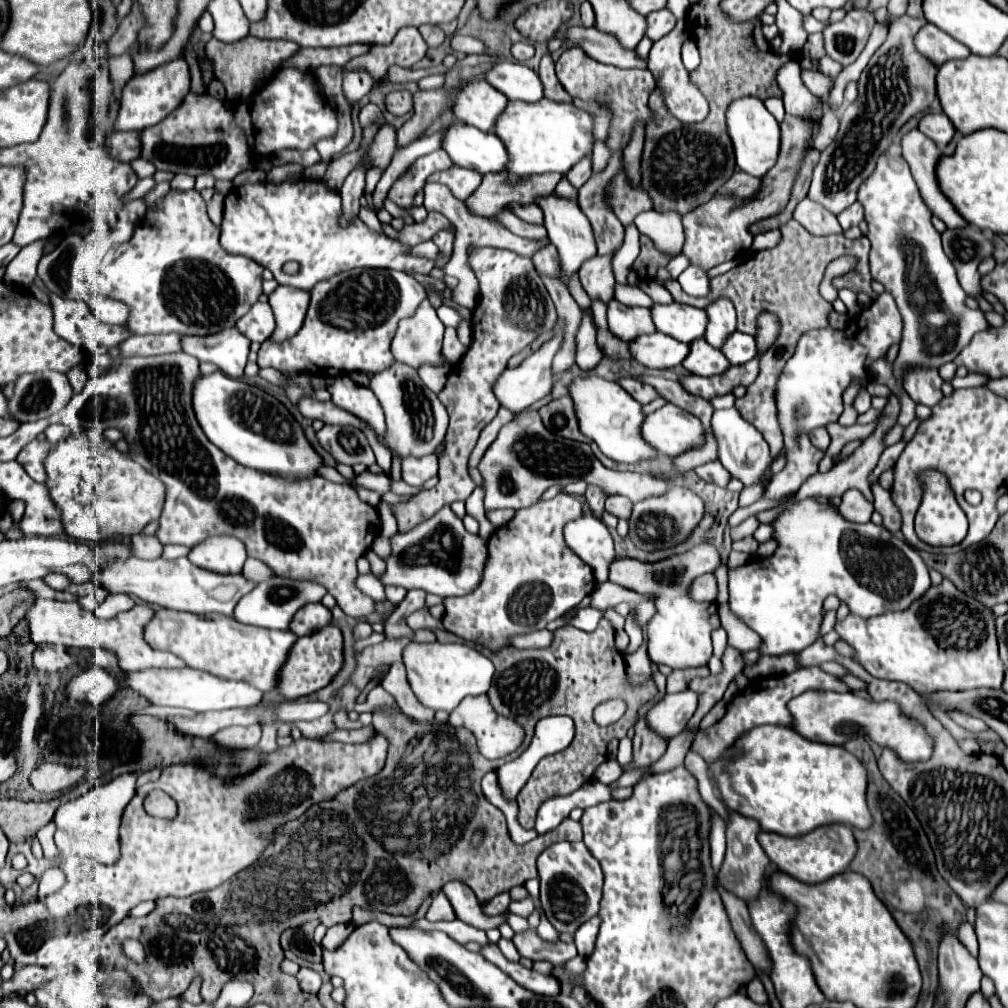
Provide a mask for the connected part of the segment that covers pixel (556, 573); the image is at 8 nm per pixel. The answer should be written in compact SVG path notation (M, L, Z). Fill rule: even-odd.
M561 493L551 501L541 501L521 509L489 537L491 557L477 591L463 597L445 599L443 627L467 641L483 643L491 649L507 645L509 635L531 633L579 605L595 587L593 569L575 555L563 541L563 525L581 517L583 505L575 495Z

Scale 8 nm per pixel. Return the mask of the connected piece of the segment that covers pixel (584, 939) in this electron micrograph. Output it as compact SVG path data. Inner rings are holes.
M593 917L589 921L585 921L577 931L575 931L575 945L581 957L589 957L593 953L595 947L595 939L597 939L597 931L599 931L599 917Z

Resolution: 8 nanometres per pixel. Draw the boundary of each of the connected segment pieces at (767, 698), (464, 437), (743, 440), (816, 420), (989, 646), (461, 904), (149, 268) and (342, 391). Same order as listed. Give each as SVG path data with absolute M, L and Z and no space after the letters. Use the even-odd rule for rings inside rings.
M807 667L807 669L795 669L793 673L779 675L779 677L759 677L749 681L749 685L735 695L735 699L727 705L727 713L721 721L711 725L709 729L701 729L691 745L693 751L697 751L709 765L719 761L727 749L733 747L733 743L747 731L759 725L781 725L781 727L791 727L793 729L793 715L787 709L787 703L811 689L821 689L821 691L837 691L837 693L847 693L849 687L831 673L825 673L821 667Z
M471 247L469 265L479 281L479 299L471 317L473 341L463 359L453 365L449 381L439 393L439 399L449 413L449 429L445 437L447 443L443 455L439 457L439 483L435 489L421 491L411 501L395 505L399 533L411 531L433 513L437 513L441 505L465 501L471 495L475 483L467 473L467 459L479 439L481 429L499 410L493 385L505 371L507 361L517 351L527 347L537 335L551 331L553 323L557 321L553 301L529 257L521 257L513 251L495 247Z
M735 407L715 411L711 417L711 429L713 429L713 435L715 435L717 445L719 445L719 461L723 463L723 467L733 477L741 479L743 485L757 483L771 463L769 445L765 443L763 435L751 423L747 423Z
M883 291L871 307L861 311L847 329L821 329L821 331L809 331L799 339L799 345L795 349L795 355L785 365L781 379L777 383L777 403L779 403L779 419L781 419L781 431L785 437L785 457L787 465L781 473L775 473L773 479L767 483L763 497L779 501L783 497L789 497L797 493L801 483L817 473L817 463L823 459L825 451L817 449L807 433L813 427L825 427L831 421L837 421L843 413L843 401L841 395L845 387L851 383L851 379L869 377L869 365L871 359L877 359L887 353L887 349L901 339L903 331L903 319L899 315L897 303L889 291Z
M949 579L929 587L909 609L869 619L849 613L835 623L835 631L855 649L853 659L867 673L877 679L909 683L919 695L977 687L1001 689L1003 683L993 611L959 591Z
M447 881L443 885L443 893L447 895L447 899L451 901L457 919L477 927L477 929L493 929L499 927L505 921L505 915L497 915L497 917L487 917L481 911L481 903L477 901L477 897L473 895L473 891L461 883L461 881Z
M191 189L191 191L169 191L169 195L159 203L159 207L155 211L147 211L145 221L135 229L135 235L131 241L117 245L107 257L105 257L105 269L101 273L101 283L103 283L103 291L105 295L119 299L123 303L129 305L131 309L131 317L127 327L135 333L135 335L147 335L147 333L181 333L181 335L209 335L213 331L221 331L227 327L233 327L237 323L237 319L241 319L245 315L245 311L249 311L249 307L259 299L261 295L261 283L263 283L263 267L259 263L255 263L249 257L241 257L241 255L229 255L223 251L223 247L219 245L219 229L209 221L207 217L207 209L205 209L205 201L201 199L201 195Z
M335 377L335 383L329 387L331 401L365 421L377 435L387 433L387 425L383 419L383 409L369 387L357 385L349 377Z

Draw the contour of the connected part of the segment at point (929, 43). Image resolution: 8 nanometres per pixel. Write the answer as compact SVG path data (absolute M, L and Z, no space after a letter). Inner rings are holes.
M927 23L927 27L921 27L921 31L913 39L915 49L935 67L941 67L943 63L951 59L967 59L971 55L969 47L941 31L939 27Z

